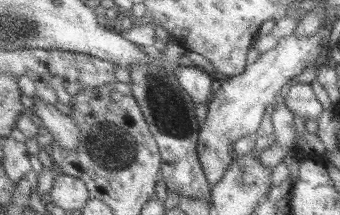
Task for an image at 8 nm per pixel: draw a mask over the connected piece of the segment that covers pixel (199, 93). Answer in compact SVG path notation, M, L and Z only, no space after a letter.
M180 65L176 68L176 77L181 87L196 104L200 103L202 105L209 100L212 96L210 92L215 90L216 87L213 75L198 66Z

